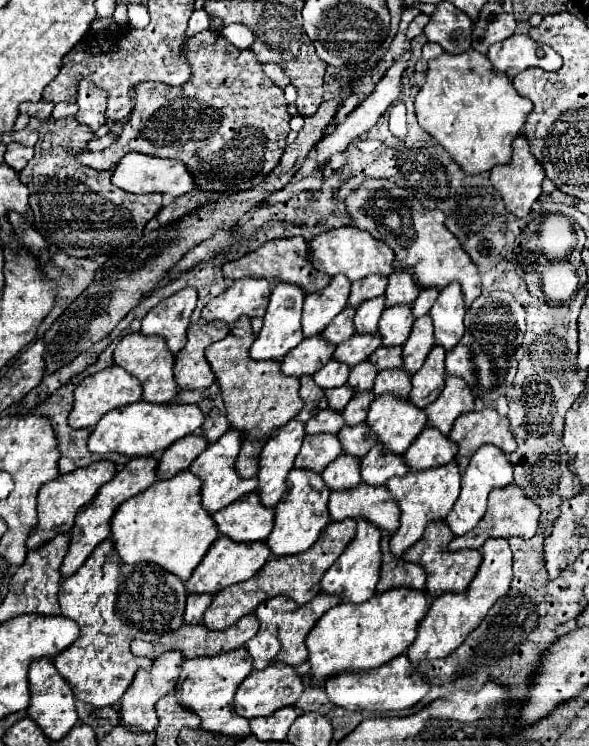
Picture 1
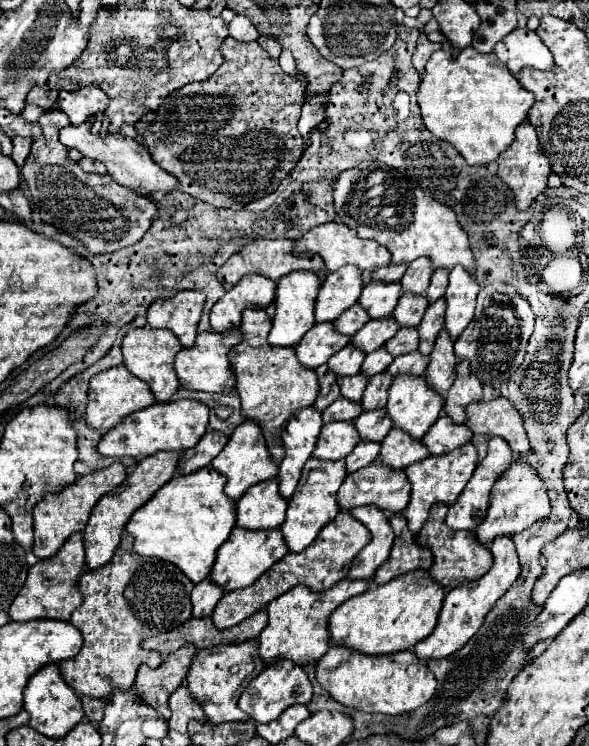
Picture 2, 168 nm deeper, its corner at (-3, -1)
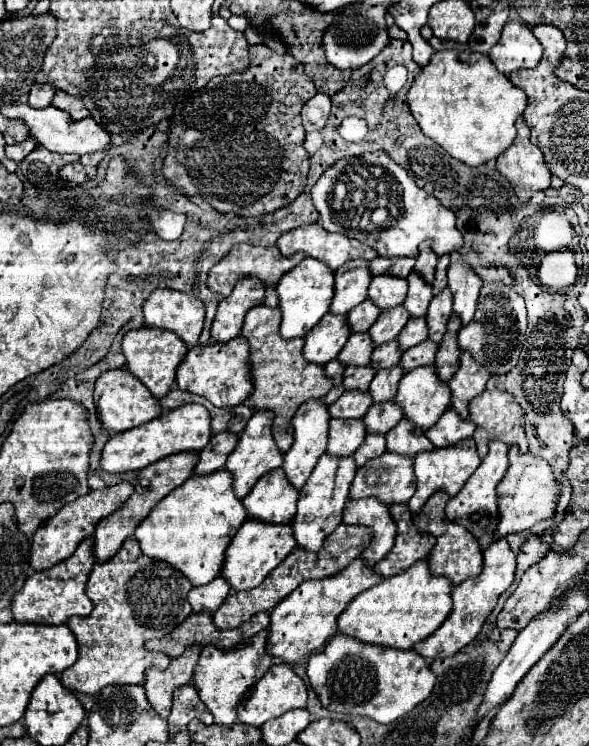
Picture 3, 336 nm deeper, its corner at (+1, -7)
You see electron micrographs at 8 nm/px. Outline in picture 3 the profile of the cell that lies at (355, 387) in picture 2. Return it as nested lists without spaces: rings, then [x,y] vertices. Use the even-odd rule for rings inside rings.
[[[363,365],[363,367],[347,367],[345,369],[345,379],[343,379],[343,385],[347,391],[353,391],[353,389],[359,389],[359,391],[367,391],[369,389],[369,383],[375,375],[375,369],[371,365]]]

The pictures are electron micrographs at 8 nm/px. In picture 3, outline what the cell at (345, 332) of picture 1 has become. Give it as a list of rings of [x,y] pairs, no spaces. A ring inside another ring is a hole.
[[[365,299],[363,303],[359,303],[357,307],[353,307],[353,311],[349,311],[349,325],[353,333],[363,333],[369,331],[369,327],[377,321],[377,317],[381,315],[381,311],[377,311],[377,307],[373,305],[371,299]]]

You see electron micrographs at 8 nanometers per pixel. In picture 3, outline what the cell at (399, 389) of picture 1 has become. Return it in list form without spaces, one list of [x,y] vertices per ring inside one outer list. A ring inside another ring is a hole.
[[[423,341],[411,349],[407,349],[401,357],[401,367],[403,371],[411,371],[415,367],[421,367],[421,365],[433,365],[435,363],[435,353],[437,353],[437,343],[433,341]]]

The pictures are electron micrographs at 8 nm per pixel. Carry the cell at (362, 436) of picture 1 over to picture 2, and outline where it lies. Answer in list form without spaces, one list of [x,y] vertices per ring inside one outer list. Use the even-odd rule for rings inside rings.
[[[375,409],[375,411],[369,411],[369,413],[361,413],[353,421],[353,425],[359,431],[359,437],[363,441],[373,441],[373,443],[383,441],[383,437],[393,427],[393,423],[389,423],[389,417],[385,417],[385,409]]]

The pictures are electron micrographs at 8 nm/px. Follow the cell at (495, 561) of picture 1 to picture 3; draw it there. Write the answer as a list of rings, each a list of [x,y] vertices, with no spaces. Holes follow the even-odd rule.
[[[495,539],[485,551],[483,551],[483,571],[481,575],[467,579],[453,587],[453,611],[445,619],[445,623],[427,639],[415,645],[415,651],[425,657],[427,661],[441,659],[441,657],[453,657],[459,649],[463,649],[467,643],[475,639],[475,635],[481,631],[483,623],[487,621],[489,613],[495,609],[497,599],[503,591],[509,589],[509,585],[515,579],[515,553],[511,551],[509,543],[505,539]]]

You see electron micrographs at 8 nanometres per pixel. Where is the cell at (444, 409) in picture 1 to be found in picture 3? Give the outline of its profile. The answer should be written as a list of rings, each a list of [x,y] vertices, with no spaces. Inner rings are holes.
[[[469,351],[461,353],[461,365],[459,365],[457,373],[453,375],[453,379],[449,381],[449,387],[453,393],[451,407],[463,419],[469,417],[469,409],[467,409],[469,401],[485,389],[485,383],[489,377],[491,377],[491,373],[485,367],[481,367],[481,363],[477,363]]]

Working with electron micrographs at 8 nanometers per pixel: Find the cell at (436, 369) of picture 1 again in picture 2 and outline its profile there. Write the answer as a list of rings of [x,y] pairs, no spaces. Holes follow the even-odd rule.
[[[443,329],[435,341],[435,349],[429,355],[429,367],[425,371],[425,381],[441,397],[445,397],[445,393],[455,381],[455,365],[457,357],[453,353],[453,339]]]

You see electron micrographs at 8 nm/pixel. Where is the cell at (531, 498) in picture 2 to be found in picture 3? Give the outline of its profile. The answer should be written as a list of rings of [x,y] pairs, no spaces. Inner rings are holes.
[[[513,445],[509,449],[509,461],[511,461],[511,467],[509,467],[505,479],[497,487],[501,523],[497,527],[495,537],[505,537],[509,533],[529,529],[529,527],[537,525],[539,521],[551,519],[555,515],[555,505],[561,495],[561,487],[557,483],[557,477],[553,473],[551,465],[543,457],[537,457],[531,453],[521,455],[517,445]]]

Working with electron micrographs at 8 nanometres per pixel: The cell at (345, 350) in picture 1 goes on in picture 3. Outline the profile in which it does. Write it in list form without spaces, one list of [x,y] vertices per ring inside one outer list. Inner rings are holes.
[[[403,305],[393,307],[393,309],[385,309],[379,315],[379,319],[373,323],[373,327],[369,329],[373,343],[381,345],[381,343],[397,339],[397,335],[401,333],[401,329],[405,327],[407,321],[409,321],[409,311]]]

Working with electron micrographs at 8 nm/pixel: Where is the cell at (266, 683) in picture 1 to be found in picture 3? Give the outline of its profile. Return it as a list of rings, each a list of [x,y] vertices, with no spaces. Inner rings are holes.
[[[285,663],[281,665],[273,665],[265,677],[261,677],[257,681],[257,685],[253,687],[249,699],[241,705],[241,711],[239,711],[239,721],[241,723],[247,723],[247,725],[253,725],[253,727],[261,727],[267,719],[275,719],[291,709],[297,709],[297,707],[305,707],[307,703],[307,687],[303,683],[303,679]]]

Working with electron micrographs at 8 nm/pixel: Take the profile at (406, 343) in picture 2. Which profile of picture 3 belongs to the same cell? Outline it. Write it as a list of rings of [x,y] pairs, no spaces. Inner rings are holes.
[[[415,317],[415,319],[409,319],[407,325],[403,327],[403,331],[399,333],[397,341],[401,345],[401,351],[407,351],[409,347],[415,347],[419,345],[421,341],[425,341],[429,335],[429,329],[427,329],[427,319],[425,317]]]

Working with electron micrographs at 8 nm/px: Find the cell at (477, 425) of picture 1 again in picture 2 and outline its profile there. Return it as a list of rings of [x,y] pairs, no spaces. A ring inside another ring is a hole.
[[[505,397],[491,401],[471,403],[467,407],[465,425],[473,431],[473,447],[479,453],[479,461],[485,457],[485,447],[491,437],[503,437],[515,455],[529,451],[529,441],[523,429],[521,415]]]

